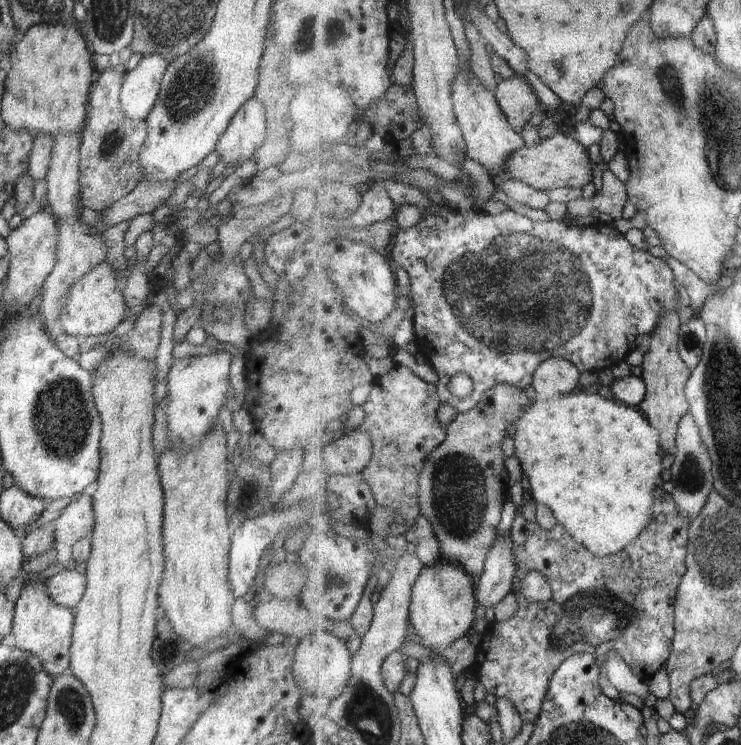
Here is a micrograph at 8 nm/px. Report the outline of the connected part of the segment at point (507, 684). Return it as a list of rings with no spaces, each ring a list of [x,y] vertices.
[[[664,488],[656,492],[654,510],[656,516],[640,540],[635,540],[622,554],[608,558],[588,552],[588,547],[572,536],[560,522],[551,529],[545,529],[537,520],[531,521],[524,517],[522,512],[518,514],[518,518],[514,518],[512,536],[517,544],[515,553],[520,562],[520,570],[534,570],[547,576],[555,593],[546,602],[533,601],[523,593],[523,584],[519,579],[513,588],[519,609],[509,621],[495,622],[488,626],[477,647],[474,665],[487,692],[494,694],[498,700],[513,700],[525,721],[537,724],[543,714],[543,704],[555,672],[575,654],[592,652],[594,656],[601,658],[605,652],[617,651],[643,681],[652,678],[669,662],[677,633],[675,602],[689,569],[687,558],[693,518],[679,509],[676,499]]]

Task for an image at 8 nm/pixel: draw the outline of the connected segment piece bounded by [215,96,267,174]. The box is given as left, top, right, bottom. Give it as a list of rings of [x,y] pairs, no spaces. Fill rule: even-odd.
[[[255,96],[233,114],[230,124],[216,143],[219,160],[226,163],[226,174],[241,160],[248,160],[262,146],[267,135],[267,118],[263,102]]]

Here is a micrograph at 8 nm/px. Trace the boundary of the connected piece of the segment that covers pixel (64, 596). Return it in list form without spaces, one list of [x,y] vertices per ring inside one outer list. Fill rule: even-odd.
[[[69,567],[46,580],[47,593],[57,605],[74,611],[84,596],[86,583],[83,571]]]

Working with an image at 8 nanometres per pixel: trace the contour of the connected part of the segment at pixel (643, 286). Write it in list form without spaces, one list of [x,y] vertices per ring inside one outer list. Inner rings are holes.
[[[444,204],[428,209],[422,222],[416,226],[410,228],[396,227],[391,245],[393,247],[392,259],[395,266],[404,268],[412,282],[416,344],[438,372],[440,381],[437,386],[441,399],[443,402],[454,406],[460,413],[470,412],[473,408],[482,404],[484,395],[501,382],[513,384],[513,386],[524,390],[529,386],[533,386],[535,374],[539,370],[540,364],[550,358],[567,358],[576,364],[583,373],[612,369],[628,358],[628,354],[635,347],[636,340],[642,334],[652,336],[653,332],[658,330],[664,318],[666,318],[667,312],[672,309],[680,309],[683,302],[679,293],[676,274],[668,266],[665,259],[632,246],[624,233],[618,231],[612,224],[607,225],[602,222],[588,227],[578,227],[554,219],[550,219],[548,222],[536,222],[512,209],[508,209],[505,213],[499,215],[493,215],[486,210],[476,208],[461,212]],[[458,373],[468,373],[475,380],[475,391],[469,397],[460,398],[451,391],[451,380]]]

